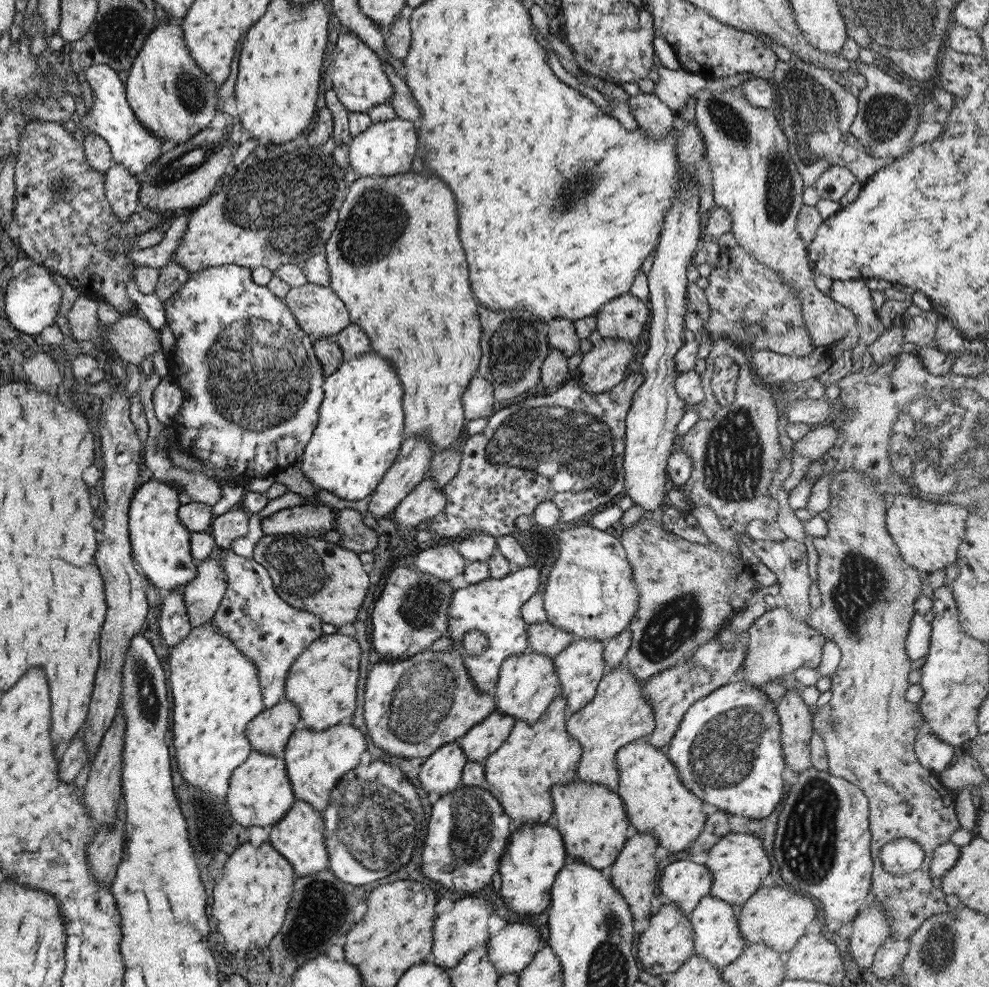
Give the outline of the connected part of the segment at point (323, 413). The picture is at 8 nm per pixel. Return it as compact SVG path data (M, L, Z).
M369 350L352 357L344 357L339 366L324 378L322 389L316 428L302 452L299 468L311 485L318 486L318 490L330 492L340 498L342 503L361 500L375 491L383 473L393 465L399 446L404 440L403 388L391 364L387 364L387 360L375 356Z

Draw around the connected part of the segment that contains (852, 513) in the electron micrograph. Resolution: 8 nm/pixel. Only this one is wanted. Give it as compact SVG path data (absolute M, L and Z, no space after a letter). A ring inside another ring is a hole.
M853 470L837 472L830 482L827 533L812 540L818 556L816 585L821 603L806 616L806 624L823 635L825 640L835 642L841 651L841 658L829 675L831 698L821 707L820 714L811 714L811 724L824 742L829 774L848 780L867 799L870 855L873 861L870 876L873 901L882 904L885 920L889 924L889 937L908 940L927 918L950 910L940 886L934 887L932 884L929 867L934 848L949 841L959 824L953 812L953 802L945 804L939 792L943 790L939 775L923 768L913 750L916 735L924 726L917 704L906 700L911 660L906 655L905 641L910 620L915 614L915 599L922 592L923 576L905 562L895 541L889 536L884 521L888 499L877 491L871 478L865 474ZM829 718L837 721L835 728L829 728ZM896 838L909 838L923 851L919 868L911 872L908 878L902 879L902 875L885 872L879 858L880 848Z

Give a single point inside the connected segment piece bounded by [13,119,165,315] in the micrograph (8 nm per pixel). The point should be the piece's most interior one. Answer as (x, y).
(64, 221)

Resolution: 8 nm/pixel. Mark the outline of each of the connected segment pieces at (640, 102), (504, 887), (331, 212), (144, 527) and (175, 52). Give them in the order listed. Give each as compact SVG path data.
M651 93L631 96L628 105L636 126L653 140L662 139L676 123L676 113Z
M523 823L510 831L503 854L499 859L499 894L507 905L508 912L519 916L537 916L547 910L550 903L550 888L555 875L565 864L566 852L556 826L547 823Z
M259 144L259 148L248 154L240 165L231 168L229 180L223 187L219 185L215 192L193 209L172 261L190 273L221 264L234 264L250 270L265 266L273 272L282 264L301 265L314 254L324 255L325 243L335 229L338 210L346 194L344 169L337 167L331 154L313 149L309 149L309 152L287 152L287 148Z
M150 478L142 483L139 488L136 488L128 508L128 539L133 562L140 575L147 578L158 590L165 588L169 592L173 589L182 588L197 574L197 563L190 555L190 532L177 518L177 511L183 499L184 493L179 487L172 487L169 482Z
M169 17L163 24L157 22L144 38L124 84L128 105L136 119L163 143L171 140L175 146L209 126L217 104L215 86L189 54L178 24L178 20Z

